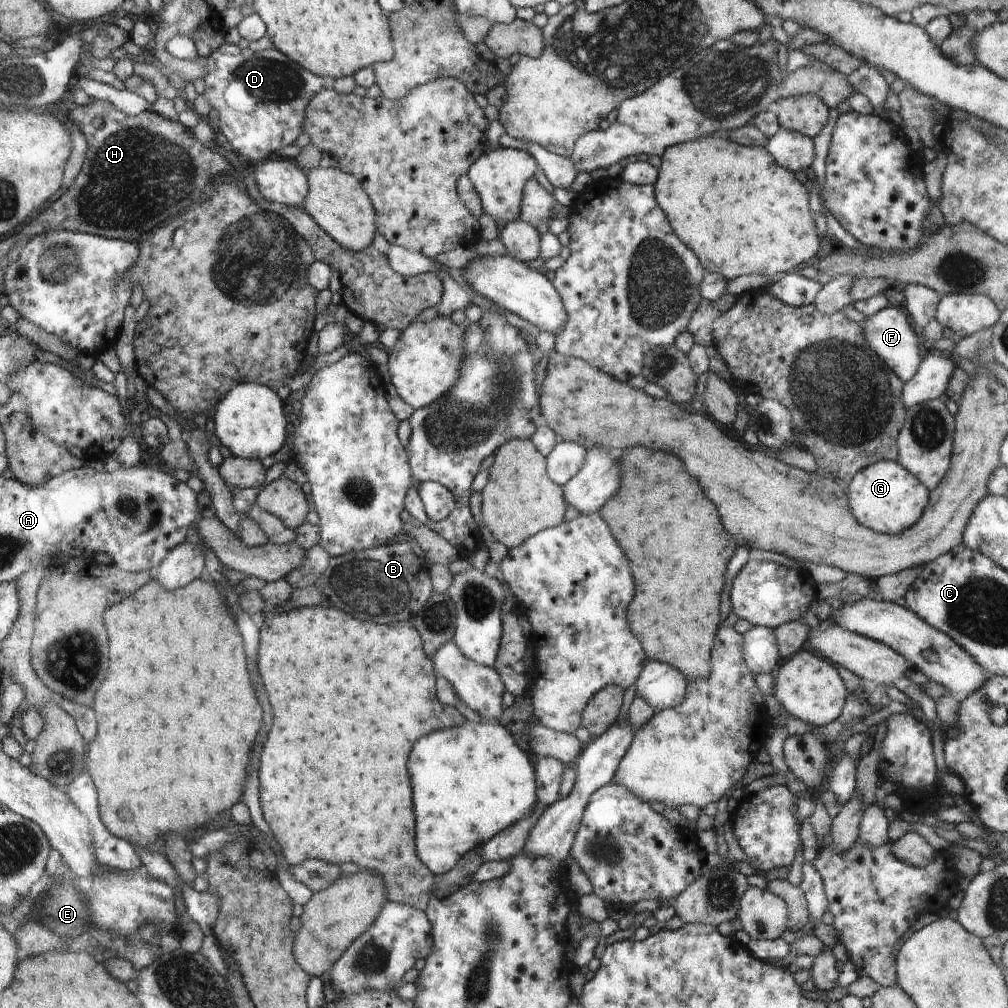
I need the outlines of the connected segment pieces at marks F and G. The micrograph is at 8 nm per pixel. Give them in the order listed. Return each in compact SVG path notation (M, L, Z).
M888 306L877 314L870 316L862 325L864 338L868 346L882 358L883 362L896 374L896 377L903 383L910 382L917 374L922 362L918 346L918 336L914 328L908 324L907 313L903 309Z
M879 461L860 470L845 486L853 518L872 531L896 535L912 527L922 517L929 491L897 461Z

